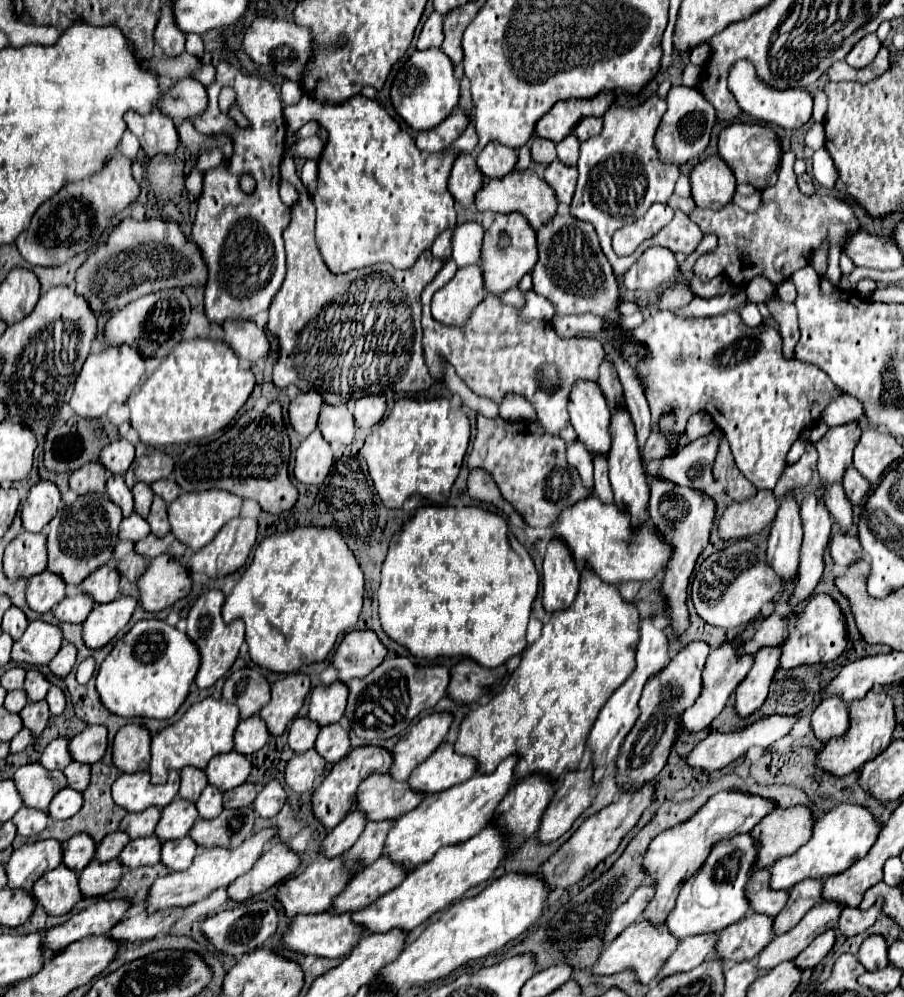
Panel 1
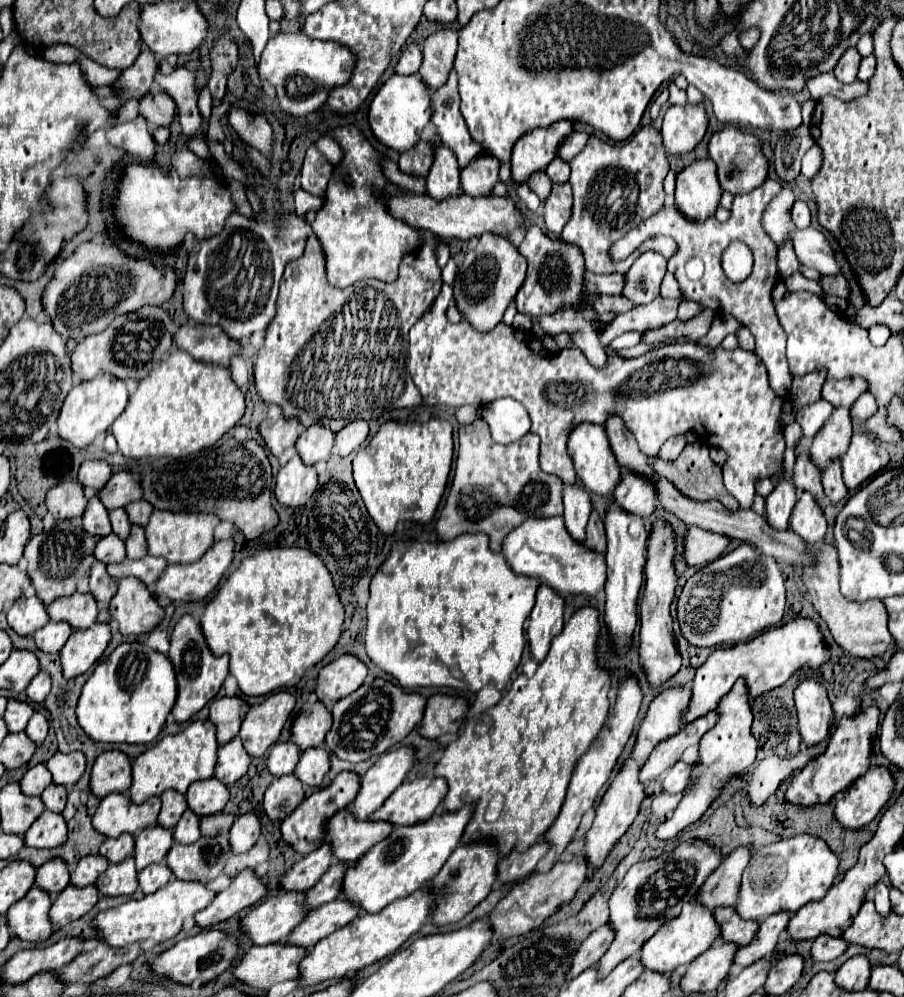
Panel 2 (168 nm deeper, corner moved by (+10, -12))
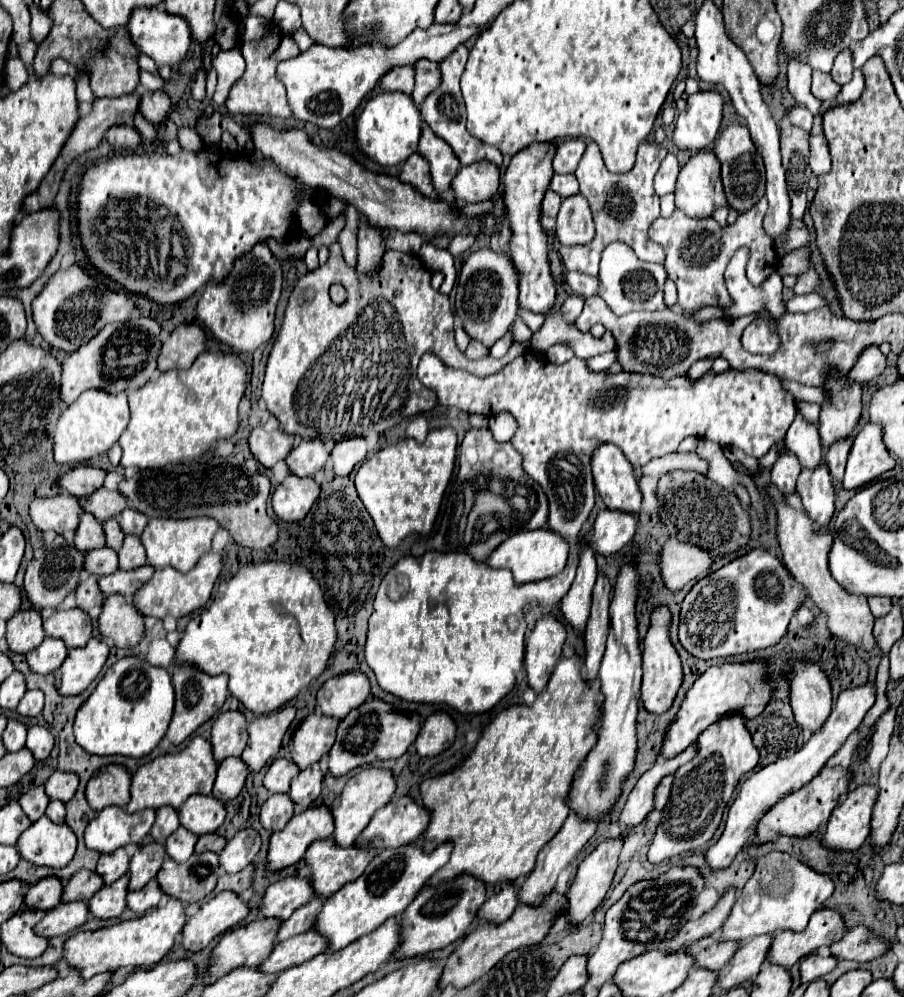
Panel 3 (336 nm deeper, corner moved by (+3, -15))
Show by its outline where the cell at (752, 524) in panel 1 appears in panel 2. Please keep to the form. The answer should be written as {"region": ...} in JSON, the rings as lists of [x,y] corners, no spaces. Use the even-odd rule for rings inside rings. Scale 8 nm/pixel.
{"region":[[[689,527],[683,543],[683,561],[687,567],[703,567],[721,557],[729,539],[697,527]]]}

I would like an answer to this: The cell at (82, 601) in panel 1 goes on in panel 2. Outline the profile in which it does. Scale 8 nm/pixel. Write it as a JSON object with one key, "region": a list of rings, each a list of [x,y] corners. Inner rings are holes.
{"region":[[[49,621],[43,629],[39,629],[33,639],[37,649],[45,651],[45,653],[59,653],[61,647],[65,645],[65,641],[69,639],[71,629],[65,623],[53,623]]]}

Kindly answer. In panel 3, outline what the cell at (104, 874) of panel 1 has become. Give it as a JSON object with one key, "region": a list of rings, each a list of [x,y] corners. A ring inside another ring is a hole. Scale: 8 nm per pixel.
{"region":[[[76,902],[76,904],[58,904],[56,908],[48,910],[44,920],[36,924],[36,932],[46,938],[62,936],[66,932],[78,930],[88,920],[88,904]]]}

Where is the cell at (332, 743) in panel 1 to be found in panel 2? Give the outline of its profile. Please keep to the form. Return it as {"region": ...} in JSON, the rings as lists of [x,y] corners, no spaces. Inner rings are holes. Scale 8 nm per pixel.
{"region":[[[315,747],[307,749],[301,755],[293,775],[307,787],[319,787],[327,771],[329,771],[329,753],[321,747]]]}

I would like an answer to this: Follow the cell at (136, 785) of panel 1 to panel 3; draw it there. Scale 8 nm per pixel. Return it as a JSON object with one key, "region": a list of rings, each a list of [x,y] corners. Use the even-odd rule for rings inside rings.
{"region":[[[108,806],[96,814],[84,832],[86,846],[102,854],[128,844],[142,844],[156,820],[156,810],[128,814],[120,806]]]}

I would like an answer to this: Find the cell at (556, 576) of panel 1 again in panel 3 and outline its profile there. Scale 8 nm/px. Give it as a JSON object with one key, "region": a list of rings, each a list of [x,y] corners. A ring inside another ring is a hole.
{"region":[[[552,612],[542,614],[536,622],[528,642],[526,642],[526,676],[528,684],[534,688],[534,692],[540,692],[556,662],[562,656],[562,646],[566,642],[566,628],[560,624],[560,618]]]}

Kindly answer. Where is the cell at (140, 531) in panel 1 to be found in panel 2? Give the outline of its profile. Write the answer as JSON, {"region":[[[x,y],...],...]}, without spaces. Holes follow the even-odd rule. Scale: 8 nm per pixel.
{"region":[[[105,535],[97,541],[93,555],[97,557],[97,561],[109,565],[109,563],[121,563],[125,559],[125,543],[119,537]]]}

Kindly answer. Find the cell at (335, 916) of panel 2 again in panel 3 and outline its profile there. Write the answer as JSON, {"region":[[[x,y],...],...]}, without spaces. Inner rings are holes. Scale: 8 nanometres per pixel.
{"region":[[[302,932],[300,936],[292,936],[280,944],[274,946],[272,954],[258,966],[264,972],[282,972],[286,968],[298,966],[322,952],[326,952],[328,948],[324,948],[324,936],[316,936],[316,932]]]}

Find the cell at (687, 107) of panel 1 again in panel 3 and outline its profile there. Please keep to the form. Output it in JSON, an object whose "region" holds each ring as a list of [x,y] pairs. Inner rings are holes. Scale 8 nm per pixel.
{"region":[[[716,90],[688,96],[688,106],[676,118],[672,142],[678,150],[704,150],[718,136],[722,122],[722,96]]]}

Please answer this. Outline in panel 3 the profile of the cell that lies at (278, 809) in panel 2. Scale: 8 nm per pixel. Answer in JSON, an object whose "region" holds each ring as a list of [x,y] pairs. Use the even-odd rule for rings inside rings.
{"region":[[[272,794],[260,808],[260,822],[266,830],[276,832],[288,824],[294,812],[296,804],[292,804],[292,798],[288,794]]]}

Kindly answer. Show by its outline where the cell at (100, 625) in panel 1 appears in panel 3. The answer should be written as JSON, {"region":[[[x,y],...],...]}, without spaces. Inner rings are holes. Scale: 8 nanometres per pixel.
{"region":[[[92,638],[84,648],[70,648],[64,664],[56,670],[56,688],[64,696],[76,696],[86,690],[100,674],[108,652],[108,644],[98,638]]]}

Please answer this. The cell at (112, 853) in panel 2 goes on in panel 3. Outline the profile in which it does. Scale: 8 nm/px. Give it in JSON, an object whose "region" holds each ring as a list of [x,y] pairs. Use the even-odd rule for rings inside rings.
{"region":[[[120,848],[120,852],[112,852],[112,856],[100,856],[96,872],[104,878],[106,884],[112,884],[114,880],[118,880],[128,872],[128,860],[130,858],[126,850]]]}

